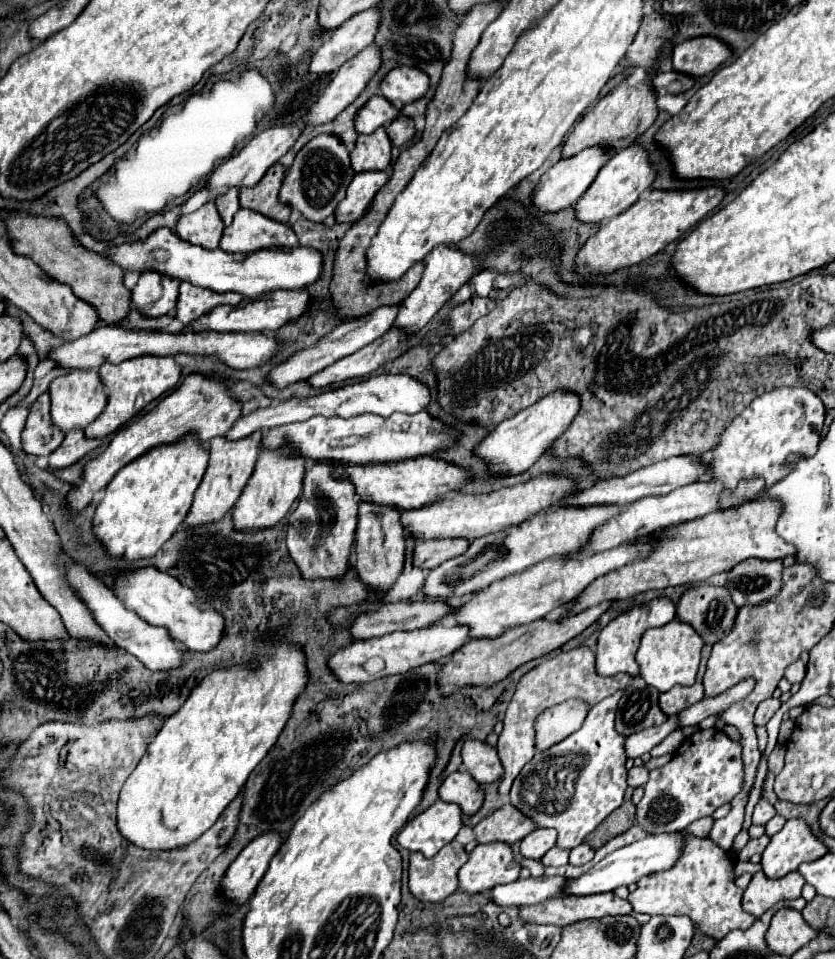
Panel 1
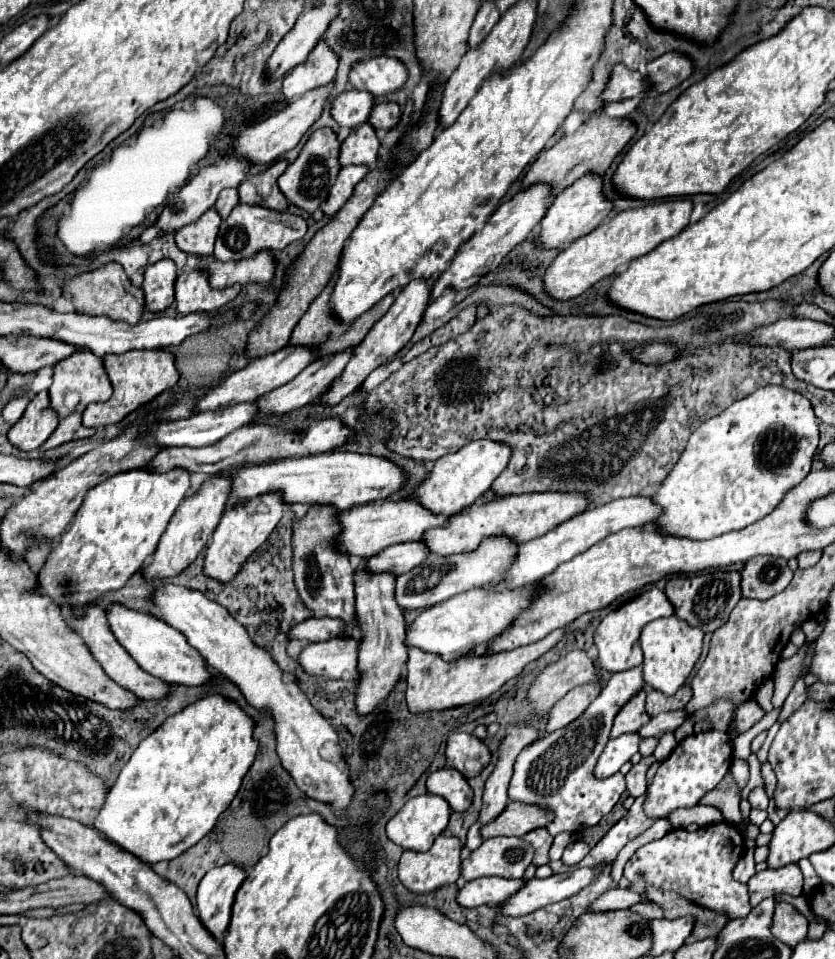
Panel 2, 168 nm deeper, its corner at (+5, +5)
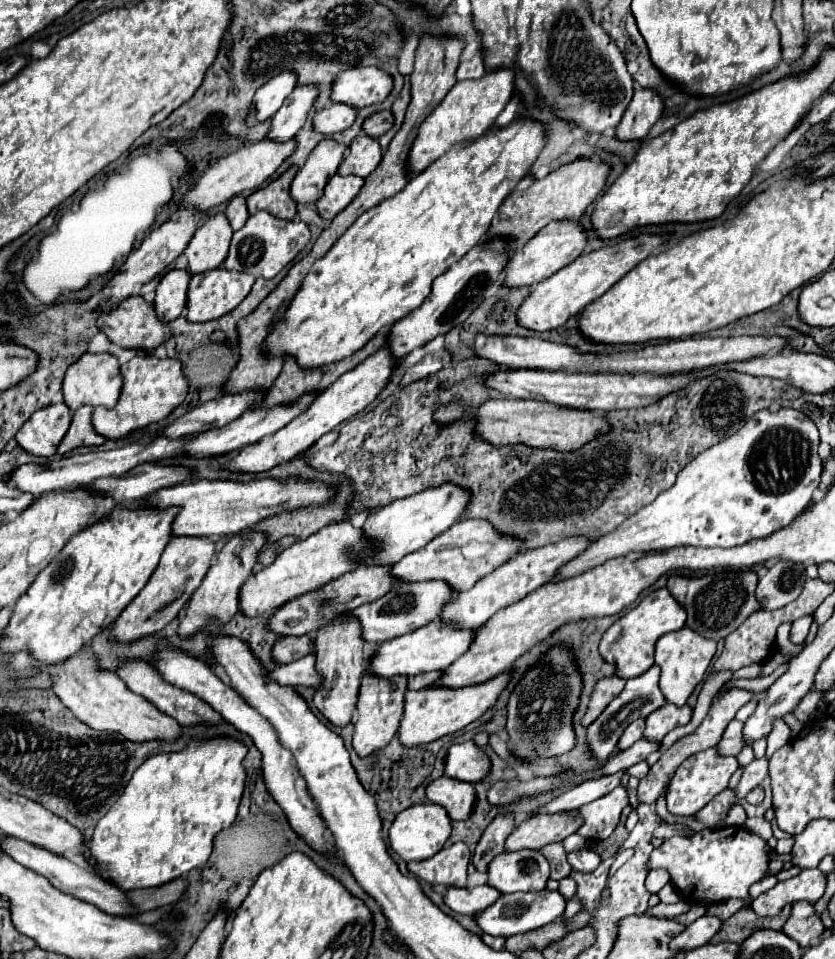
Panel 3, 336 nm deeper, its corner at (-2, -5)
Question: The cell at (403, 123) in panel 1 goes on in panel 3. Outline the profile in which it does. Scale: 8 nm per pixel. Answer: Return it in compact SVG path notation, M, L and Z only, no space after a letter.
M383 110L383 112L377 112L373 116L369 116L365 122L363 122L363 130L367 136L373 136L373 138L379 138L383 136L385 132L391 130L393 126L393 114L389 110Z

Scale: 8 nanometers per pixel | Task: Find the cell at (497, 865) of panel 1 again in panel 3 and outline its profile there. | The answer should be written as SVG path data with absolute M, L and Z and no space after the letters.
M539 850L503 852L489 862L487 884L501 894L537 892L549 880L549 862Z

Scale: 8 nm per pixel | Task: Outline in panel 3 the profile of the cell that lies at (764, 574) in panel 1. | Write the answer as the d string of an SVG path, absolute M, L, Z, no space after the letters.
M777 560L761 578L757 586L757 600L763 610L777 610L793 602L805 584L805 566L801 562Z

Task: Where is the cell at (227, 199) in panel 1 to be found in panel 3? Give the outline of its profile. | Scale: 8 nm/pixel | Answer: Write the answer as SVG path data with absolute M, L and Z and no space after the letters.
M241 194L235 196L235 198L231 198L231 200L229 200L229 206L227 206L227 210L225 210L225 214L227 214L227 218L229 218L231 228L233 228L235 232L241 230L241 228L245 226L247 218L249 218L249 212L247 212L247 206L245 206L245 198L243 198Z

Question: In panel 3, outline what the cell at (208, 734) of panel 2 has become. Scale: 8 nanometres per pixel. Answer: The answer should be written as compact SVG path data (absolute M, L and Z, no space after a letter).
M215 736L215 738L191 738L189 744L181 750L181 752L171 752L171 754L155 754L151 758L147 758L131 776L129 784L125 786L123 794L119 796L119 800L111 806L111 810L97 822L95 826L95 834L89 842L89 856L91 856L91 864L99 870L99 874L105 878L105 880L111 880L115 882L121 890L135 890L135 888L149 888L149 886L161 886L173 878L179 878L183 874L187 874L189 870L193 868L199 868L203 866L207 860L209 860L209 854L213 850L213 838L229 828L233 822L235 822L235 816L237 816L237 808L239 808L239 802L241 802L241 794L243 794L243 788L245 788L245 778L247 778L247 772L245 772L245 766L243 766L243 758L247 756L247 746L237 740L237 738L229 738L229 736Z

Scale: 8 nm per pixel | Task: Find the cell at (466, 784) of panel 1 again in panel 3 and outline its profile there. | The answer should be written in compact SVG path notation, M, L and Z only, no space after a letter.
M441 776L427 786L427 798L443 806L451 820L465 820L473 810L475 788L469 782Z

